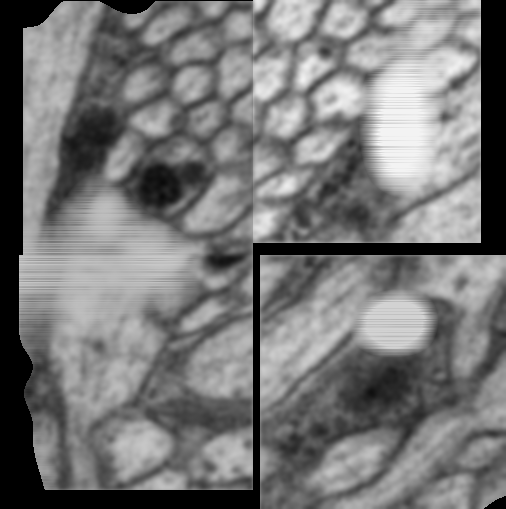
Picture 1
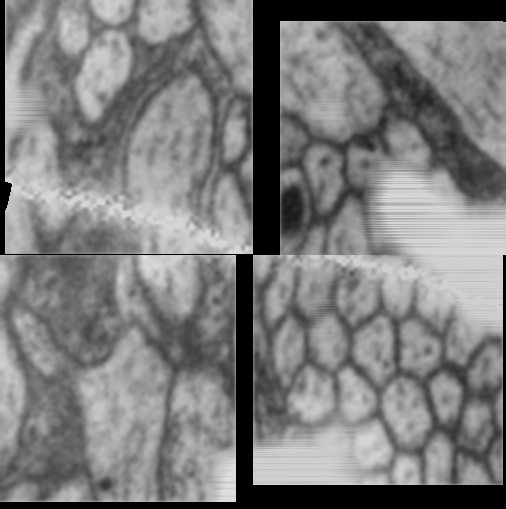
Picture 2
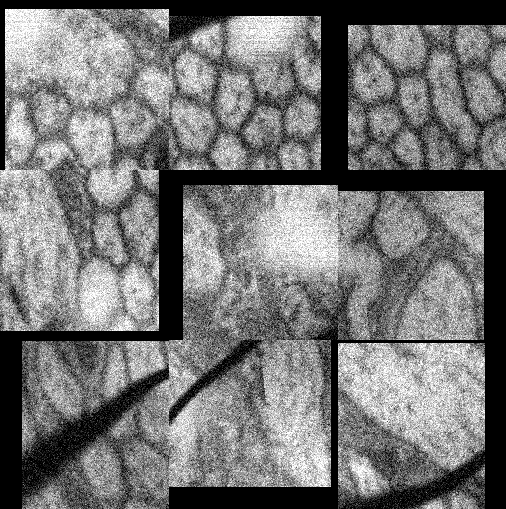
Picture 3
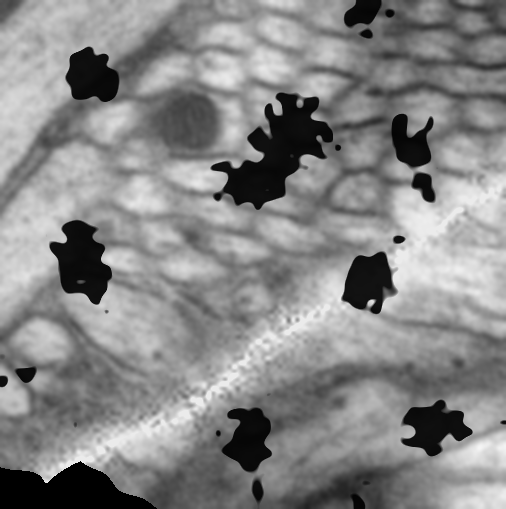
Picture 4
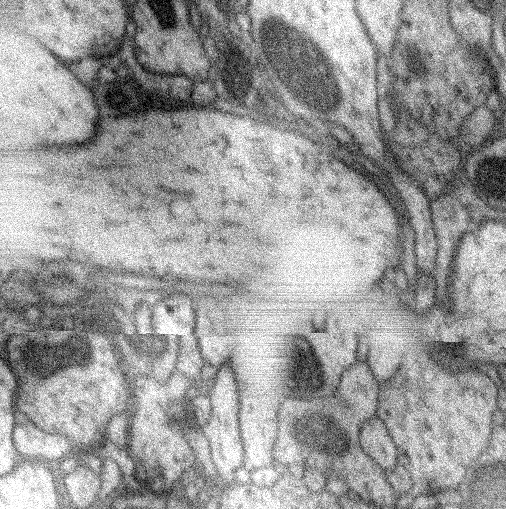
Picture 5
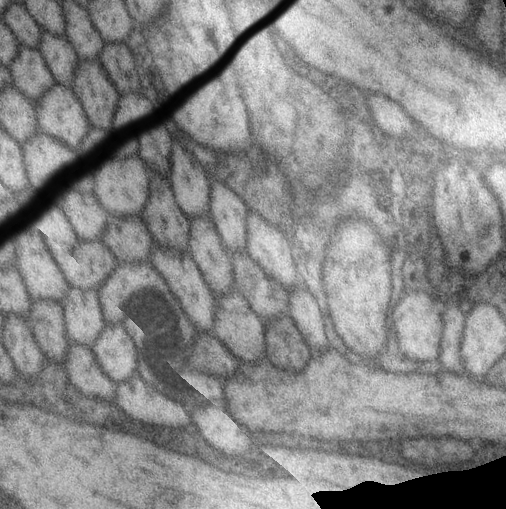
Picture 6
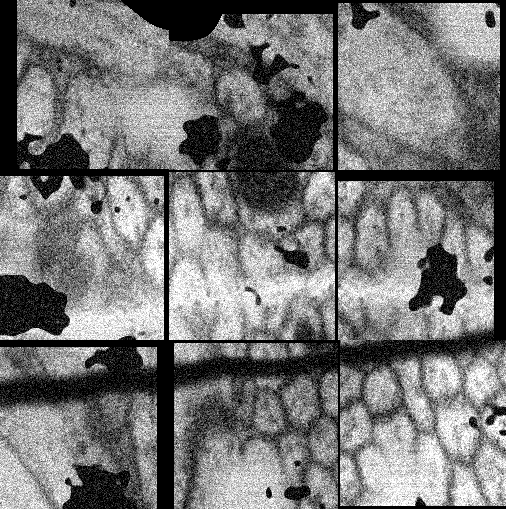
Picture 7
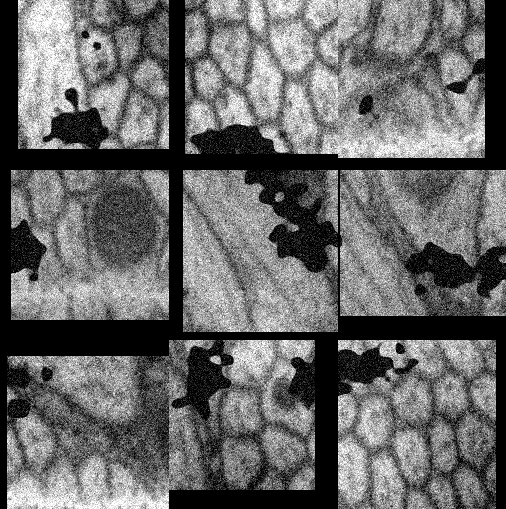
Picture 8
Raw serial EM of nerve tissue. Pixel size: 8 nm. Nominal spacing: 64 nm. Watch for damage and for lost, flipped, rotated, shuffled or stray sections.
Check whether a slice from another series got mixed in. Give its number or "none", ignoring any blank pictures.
5

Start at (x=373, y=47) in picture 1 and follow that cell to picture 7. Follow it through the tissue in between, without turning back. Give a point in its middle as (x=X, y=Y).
(x=300, y=401)

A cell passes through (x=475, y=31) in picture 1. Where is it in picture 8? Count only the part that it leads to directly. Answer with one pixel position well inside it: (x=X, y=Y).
(x=107, y=101)

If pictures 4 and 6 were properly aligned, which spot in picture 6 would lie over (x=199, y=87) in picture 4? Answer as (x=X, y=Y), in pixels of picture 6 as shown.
(x=137, y=357)

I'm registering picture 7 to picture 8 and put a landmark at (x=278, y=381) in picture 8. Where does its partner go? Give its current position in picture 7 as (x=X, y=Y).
(x=293, y=312)

